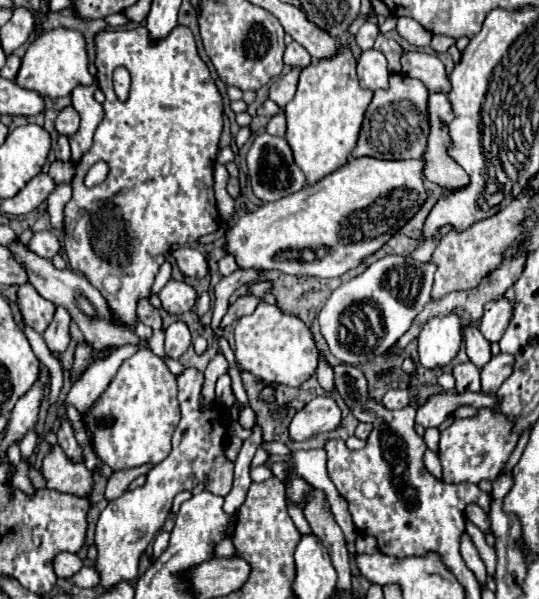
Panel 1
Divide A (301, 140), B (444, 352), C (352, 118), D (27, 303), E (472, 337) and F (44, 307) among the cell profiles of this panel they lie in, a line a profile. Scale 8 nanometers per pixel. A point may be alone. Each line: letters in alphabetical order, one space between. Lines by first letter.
A C
B
D F
E

